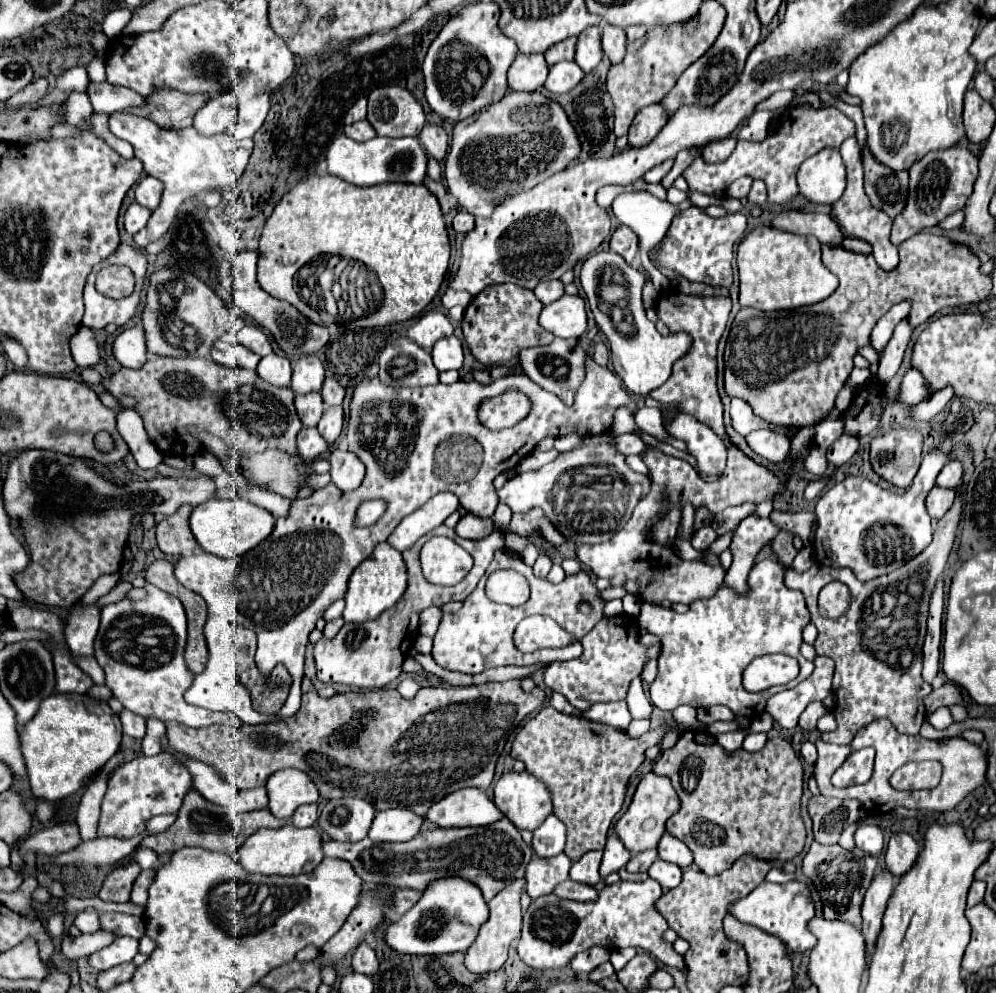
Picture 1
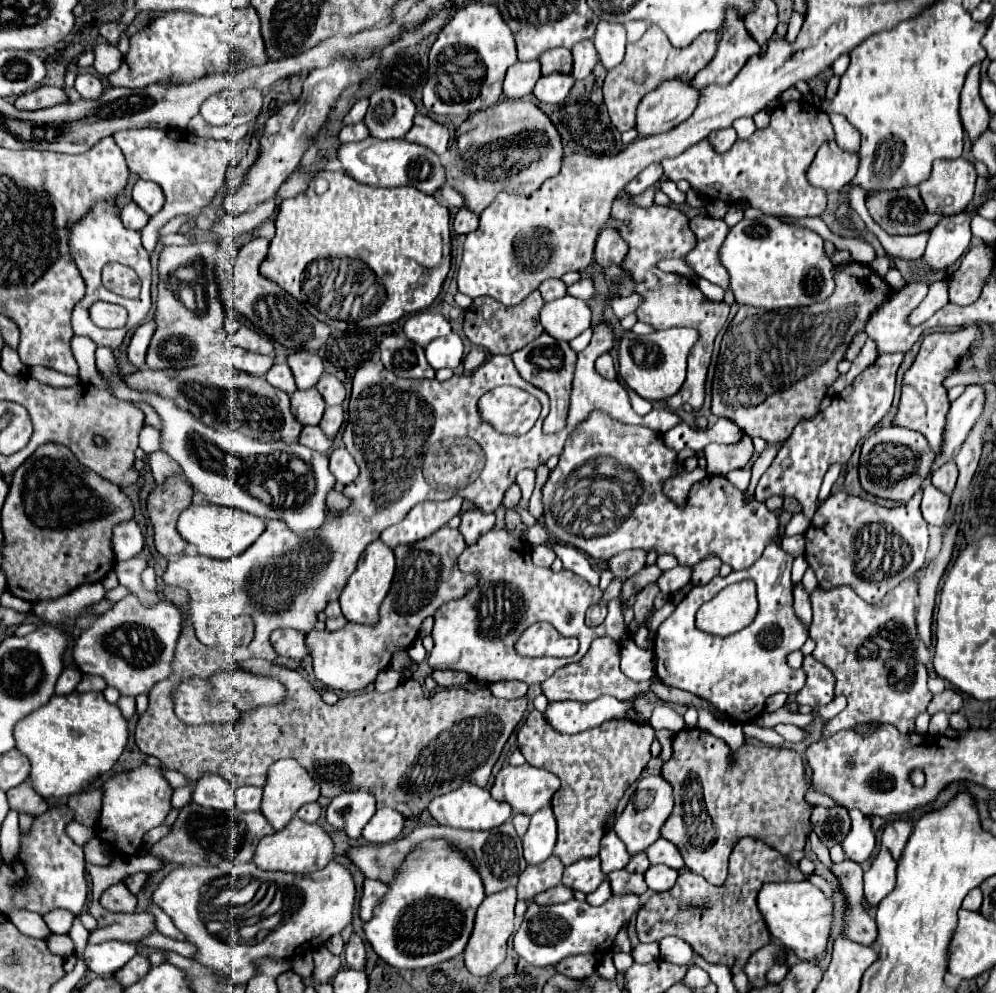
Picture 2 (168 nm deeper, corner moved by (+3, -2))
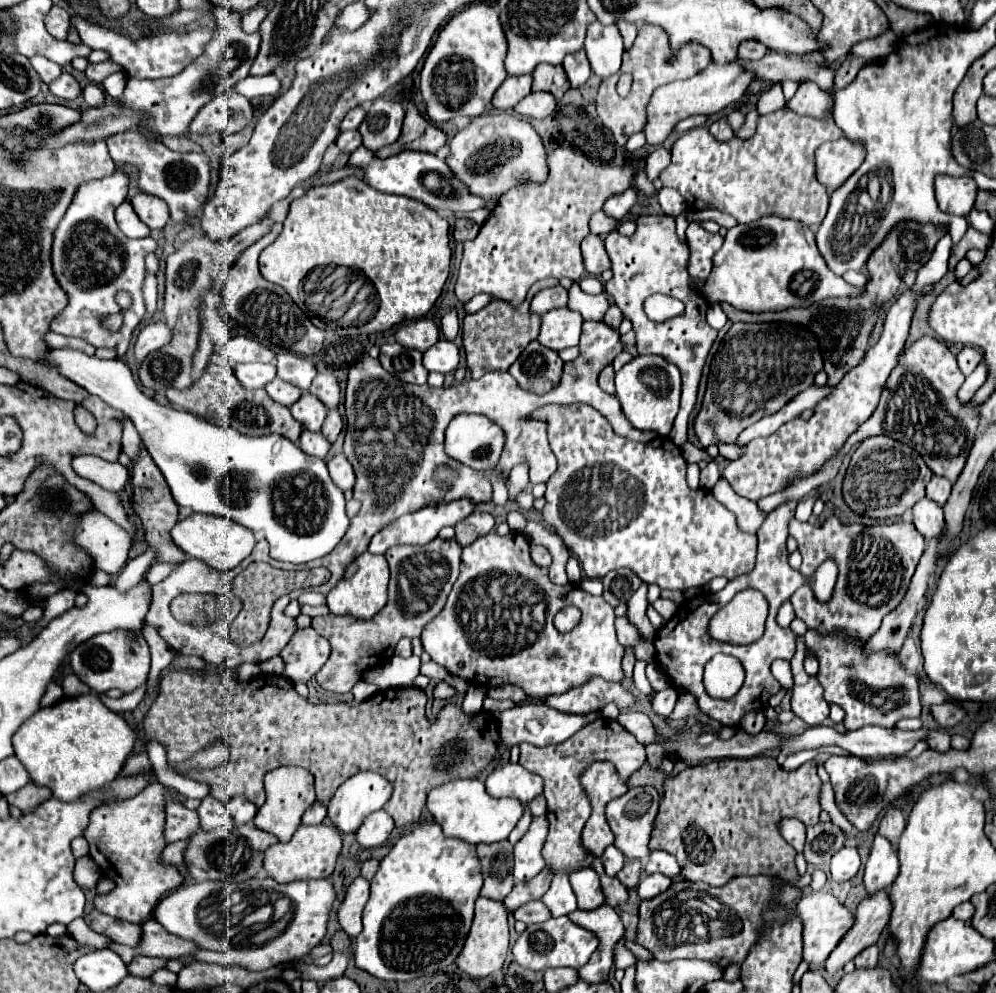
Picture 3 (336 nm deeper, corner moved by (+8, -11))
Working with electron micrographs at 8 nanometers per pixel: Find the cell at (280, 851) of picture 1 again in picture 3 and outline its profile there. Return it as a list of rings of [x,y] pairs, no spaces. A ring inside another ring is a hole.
[[[299,826],[295,836],[289,842],[277,842],[275,846],[267,848],[265,854],[265,872],[277,882],[295,882],[307,878],[329,878],[335,870],[337,856],[341,852],[341,834],[335,826]]]

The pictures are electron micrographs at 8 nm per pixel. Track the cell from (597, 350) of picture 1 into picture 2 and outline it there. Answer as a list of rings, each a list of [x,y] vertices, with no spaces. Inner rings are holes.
[[[604,353],[596,359],[596,371],[606,379],[616,379],[616,367],[614,367],[612,357],[608,353]]]

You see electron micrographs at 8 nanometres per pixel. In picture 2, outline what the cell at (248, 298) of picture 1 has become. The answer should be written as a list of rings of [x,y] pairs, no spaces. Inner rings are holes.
[[[252,239],[240,249],[232,267],[232,293],[234,293],[232,307],[282,347],[292,351],[314,353],[326,343],[330,335],[330,327],[326,323],[320,323],[300,301],[292,299],[292,295],[288,295],[286,291],[280,291],[280,287],[276,287],[274,283],[268,283],[268,279],[264,279],[258,273],[258,267],[264,261],[266,251],[268,251],[266,239]]]

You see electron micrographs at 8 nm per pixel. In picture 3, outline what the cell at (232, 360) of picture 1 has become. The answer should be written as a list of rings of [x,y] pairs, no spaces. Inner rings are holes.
[[[271,360],[271,362],[255,362],[255,364],[237,364],[235,374],[243,384],[243,388],[259,390],[259,388],[265,388],[277,376],[273,363]]]

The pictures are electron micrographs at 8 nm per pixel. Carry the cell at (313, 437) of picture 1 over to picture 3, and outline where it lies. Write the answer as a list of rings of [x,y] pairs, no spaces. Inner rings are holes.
[[[303,430],[301,438],[299,438],[299,448],[311,456],[317,456],[317,458],[325,458],[331,444],[323,438],[321,432],[307,432]]]

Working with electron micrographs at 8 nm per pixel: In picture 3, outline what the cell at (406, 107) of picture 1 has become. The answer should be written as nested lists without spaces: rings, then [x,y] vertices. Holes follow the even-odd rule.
[[[375,100],[359,126],[359,132],[363,136],[363,146],[369,148],[371,152],[393,144],[399,134],[401,134],[401,124],[403,124],[405,110],[399,102],[389,102],[389,100]]]

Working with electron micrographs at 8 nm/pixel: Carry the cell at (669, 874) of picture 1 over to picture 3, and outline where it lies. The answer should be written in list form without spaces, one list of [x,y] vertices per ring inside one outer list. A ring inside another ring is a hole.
[[[647,874],[643,876],[643,880],[639,882],[637,886],[637,894],[641,900],[647,900],[647,898],[655,898],[657,894],[665,892],[669,886],[671,886],[671,878],[663,876],[663,874]]]

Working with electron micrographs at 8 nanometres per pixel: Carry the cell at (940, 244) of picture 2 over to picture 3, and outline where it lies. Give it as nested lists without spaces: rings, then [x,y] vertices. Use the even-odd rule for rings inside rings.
[[[943,236],[937,242],[935,252],[931,254],[931,260],[927,262],[927,266],[923,266],[917,272],[917,284],[909,292],[903,292],[899,296],[899,300],[895,300],[895,304],[889,306],[879,342],[873,344],[867,350],[863,362],[859,366],[855,366],[853,370],[849,370],[841,378],[841,382],[833,388],[833,392],[829,396],[825,396],[813,408],[813,416],[809,420],[795,418],[795,420],[783,424],[775,434],[771,434],[767,438],[751,440],[745,446],[743,456],[725,466],[725,470],[721,472],[721,478],[725,478],[729,482],[729,486],[739,496],[757,502],[763,496],[783,490],[787,480],[791,480],[791,478],[801,480],[801,478],[813,476],[845,444],[845,440],[871,416],[871,412],[877,408],[883,384],[887,382],[887,376],[891,374],[891,370],[897,364],[897,354],[905,346],[913,308],[915,308],[915,294],[921,294],[921,288],[925,284],[939,282],[947,274],[947,262],[949,262],[951,248],[953,248],[953,244],[951,244],[949,236]]]

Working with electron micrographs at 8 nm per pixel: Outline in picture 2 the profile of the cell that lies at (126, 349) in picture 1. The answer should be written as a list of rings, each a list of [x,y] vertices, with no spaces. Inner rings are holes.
[[[148,321],[148,323],[142,323],[136,333],[132,335],[132,341],[128,345],[128,361],[134,365],[134,367],[142,367],[144,365],[144,357],[146,357],[146,349],[148,349],[148,343],[152,339],[152,333],[154,333],[154,321]]]

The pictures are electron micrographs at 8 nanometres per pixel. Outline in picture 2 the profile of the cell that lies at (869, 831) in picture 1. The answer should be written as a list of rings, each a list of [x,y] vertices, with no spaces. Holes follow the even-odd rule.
[[[849,809],[849,816],[852,819],[852,829],[842,841],[844,853],[848,859],[856,863],[864,863],[870,859],[874,847],[876,847],[876,835],[870,825],[870,817],[862,815],[857,809]]]

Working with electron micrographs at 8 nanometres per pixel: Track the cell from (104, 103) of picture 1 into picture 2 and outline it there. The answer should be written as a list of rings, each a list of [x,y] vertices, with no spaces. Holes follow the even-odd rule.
[[[80,73],[76,77],[76,91],[82,95],[82,99],[88,99],[88,101],[94,101],[94,99],[100,99],[106,91],[106,87],[102,85],[102,81],[92,75],[92,73]]]

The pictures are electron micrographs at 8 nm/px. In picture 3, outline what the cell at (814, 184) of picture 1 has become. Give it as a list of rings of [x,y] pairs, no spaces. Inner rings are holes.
[[[839,138],[825,142],[817,150],[817,176],[821,184],[835,190],[839,188],[865,160],[865,148],[861,142]]]

